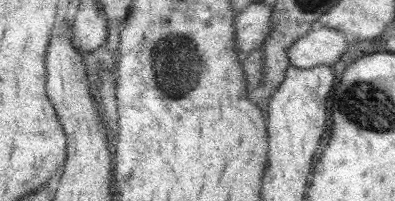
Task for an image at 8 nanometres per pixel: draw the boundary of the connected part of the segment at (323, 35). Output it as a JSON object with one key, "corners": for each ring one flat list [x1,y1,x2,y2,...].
{"corners":[[321,27,296,38,287,51,289,65,314,68,320,64,333,65,347,48,349,37,344,33]]}

